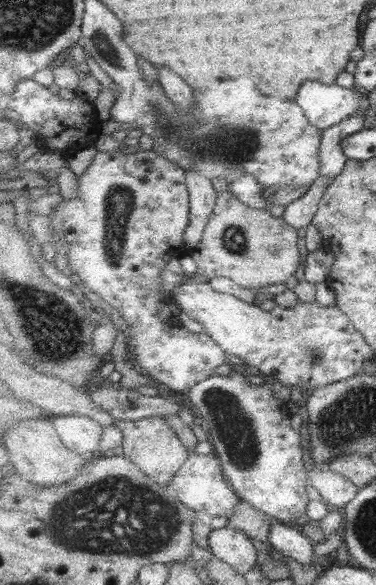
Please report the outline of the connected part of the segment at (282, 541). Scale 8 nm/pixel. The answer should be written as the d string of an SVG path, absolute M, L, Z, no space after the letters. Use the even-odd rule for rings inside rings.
M273 523L267 539L270 550L275 549L281 555L291 557L303 565L311 564L317 543L304 534L300 525Z

